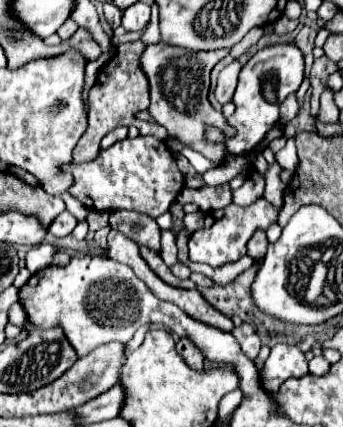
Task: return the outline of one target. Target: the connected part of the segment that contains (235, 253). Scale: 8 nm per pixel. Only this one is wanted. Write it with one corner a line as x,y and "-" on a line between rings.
259,199
259,201
251,203
249,207
229,205
225,209
211,211
205,215
205,227
195,231
189,237
189,259
207,263
211,267
221,267
225,263
237,261
247,253
245,245
247,245
249,237
253,235
253,231
267,229
267,225
273,221
277,221
277,211
265,199

